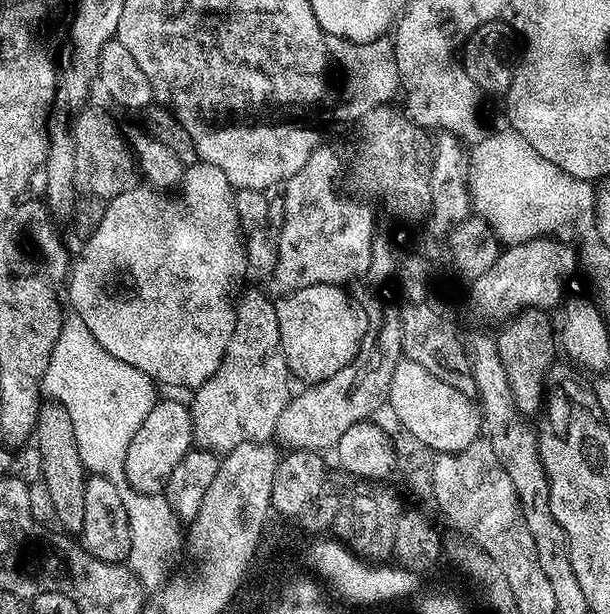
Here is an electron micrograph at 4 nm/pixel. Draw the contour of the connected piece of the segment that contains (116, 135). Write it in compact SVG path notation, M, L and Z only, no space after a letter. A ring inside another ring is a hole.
M87 106L78 114L72 124L74 150L77 161L74 167L74 178L77 189L88 196L97 196L101 202L112 200L118 194L137 187L138 172L134 167L134 153L129 141L124 140L116 120L104 108Z

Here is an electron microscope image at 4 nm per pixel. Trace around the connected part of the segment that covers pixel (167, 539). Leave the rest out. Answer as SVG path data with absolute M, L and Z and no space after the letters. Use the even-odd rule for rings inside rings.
M129 488L123 491L123 505L126 507L127 522L130 525L127 567L139 578L145 591L159 591L167 577L166 562L182 546L181 533L179 536L174 528L172 507L165 495L136 492Z

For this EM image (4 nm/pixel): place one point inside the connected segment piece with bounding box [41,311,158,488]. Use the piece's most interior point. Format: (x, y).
(117, 397)

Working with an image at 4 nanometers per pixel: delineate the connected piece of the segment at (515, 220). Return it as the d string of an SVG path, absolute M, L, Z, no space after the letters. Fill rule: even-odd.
M511 130L485 135L470 152L468 194L471 211L492 229L504 246L560 234L579 216L593 211L593 193L584 192L584 188L585 181L574 179L554 166L554 162L542 158L526 138Z

